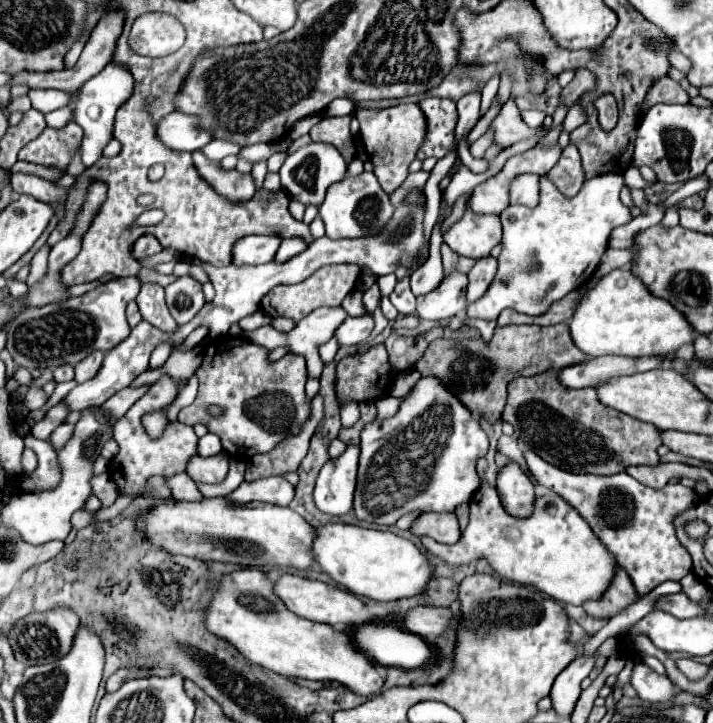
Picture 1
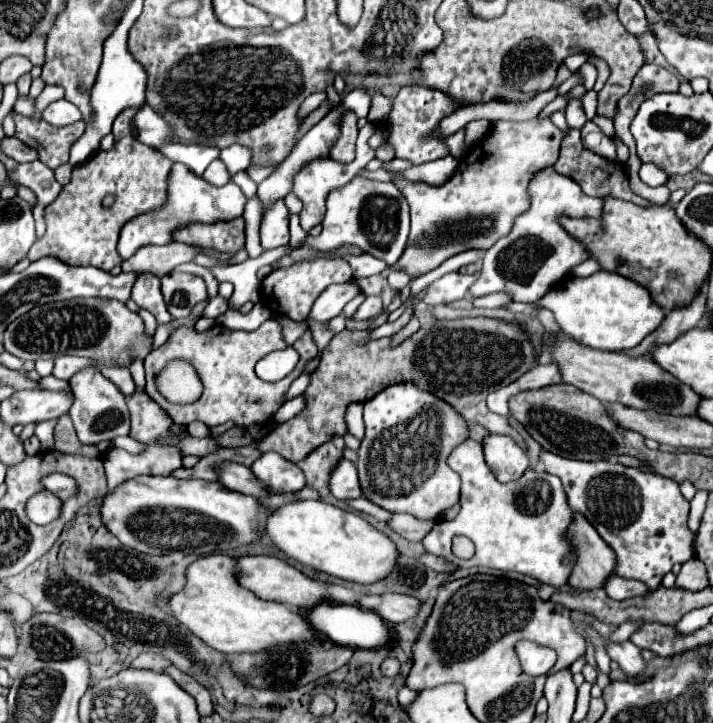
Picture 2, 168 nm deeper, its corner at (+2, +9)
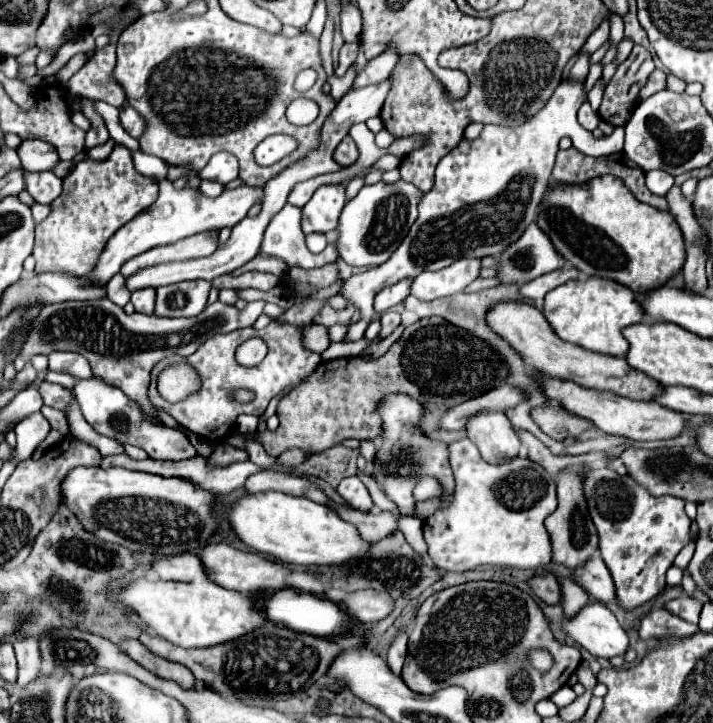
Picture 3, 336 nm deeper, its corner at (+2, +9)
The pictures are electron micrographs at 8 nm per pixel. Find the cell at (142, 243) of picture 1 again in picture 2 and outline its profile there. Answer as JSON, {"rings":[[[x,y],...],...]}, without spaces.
{"rings":[[[175,163],[171,167],[167,183],[169,183],[169,187],[167,187],[165,205],[131,219],[121,229],[119,243],[117,243],[117,253],[121,255],[121,259],[129,259],[137,249],[141,249],[145,245],[167,245],[173,239],[175,229],[179,229],[183,225],[231,221],[231,219],[237,219],[243,215],[247,197],[243,195],[243,191],[233,181],[229,181],[223,187],[215,187],[215,185],[209,185],[207,181],[203,181],[203,177],[193,175],[185,165]]]}

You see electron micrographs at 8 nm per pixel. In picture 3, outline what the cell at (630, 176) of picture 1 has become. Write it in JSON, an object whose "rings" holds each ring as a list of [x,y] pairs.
{"rings":[[[661,169],[645,171],[645,181],[647,181],[647,187],[655,195],[665,195],[673,187],[673,175],[669,175],[667,171],[661,171]]]}

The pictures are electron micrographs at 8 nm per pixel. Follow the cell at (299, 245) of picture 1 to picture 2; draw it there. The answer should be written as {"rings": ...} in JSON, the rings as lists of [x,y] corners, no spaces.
{"rings":[[[321,157],[305,165],[293,185],[293,193],[303,201],[301,211],[301,227],[309,231],[311,227],[319,225],[325,215],[325,199],[333,189],[347,185],[363,167],[357,161],[343,165],[329,157]]]}

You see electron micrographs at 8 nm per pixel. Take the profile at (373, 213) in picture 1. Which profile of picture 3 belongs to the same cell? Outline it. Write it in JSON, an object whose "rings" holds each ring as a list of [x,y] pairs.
{"rings":[[[383,181],[375,185],[363,185],[361,191],[351,201],[347,201],[341,211],[333,239],[339,257],[349,265],[359,267],[383,265],[405,239],[409,227],[415,223],[417,203],[421,195],[423,193],[407,181],[397,181],[393,185],[387,185]]]}

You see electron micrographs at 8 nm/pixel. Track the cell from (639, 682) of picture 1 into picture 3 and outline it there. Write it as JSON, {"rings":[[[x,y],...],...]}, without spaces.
{"rings":[[[589,603],[563,625],[565,633],[595,657],[625,655],[629,635],[603,603]]]}

